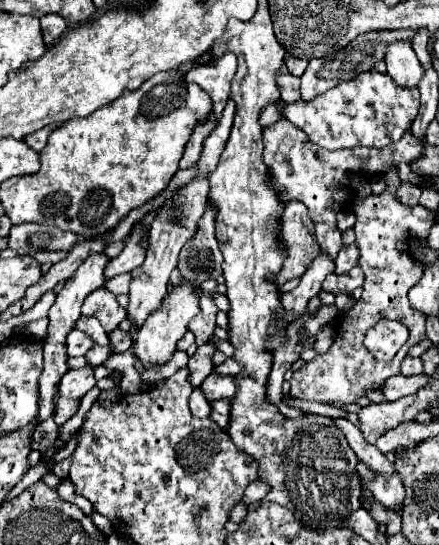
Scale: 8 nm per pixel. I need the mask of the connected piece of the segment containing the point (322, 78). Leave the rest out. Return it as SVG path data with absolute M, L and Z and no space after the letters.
M401 29L401 31L369 31L363 33L359 37L355 37L355 41L351 41L351 45L339 49L337 53L323 57L323 59L313 59L309 63L309 67L305 69L305 73L301 75L301 97L303 101L311 101L319 95L319 91L329 91L331 87L335 87L341 81L349 81L353 77L357 77L363 71L371 71L375 67L375 63L385 59L385 51L391 43L395 41L411 41L415 37L415 29Z

